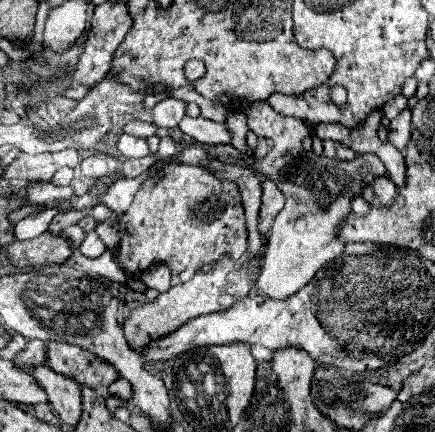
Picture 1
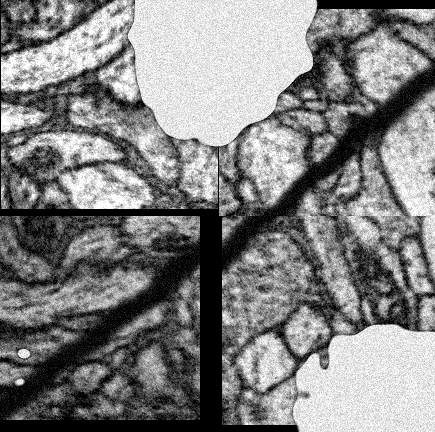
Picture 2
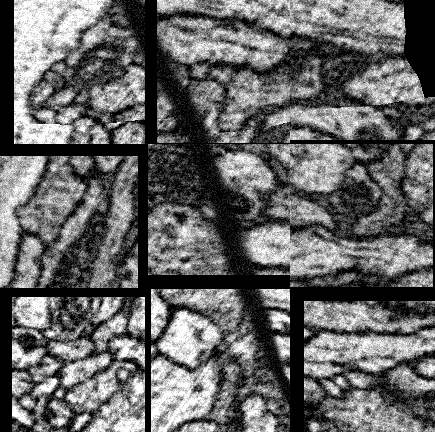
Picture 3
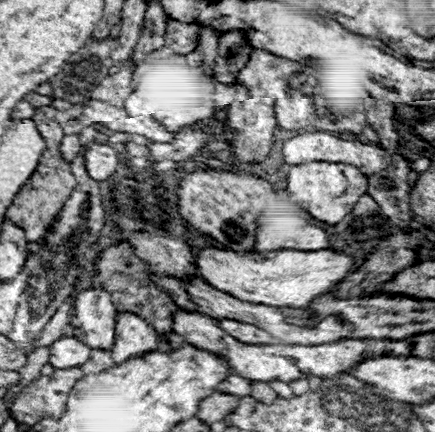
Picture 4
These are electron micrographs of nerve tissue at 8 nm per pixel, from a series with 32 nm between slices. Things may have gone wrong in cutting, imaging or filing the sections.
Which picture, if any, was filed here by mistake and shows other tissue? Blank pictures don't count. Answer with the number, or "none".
1

